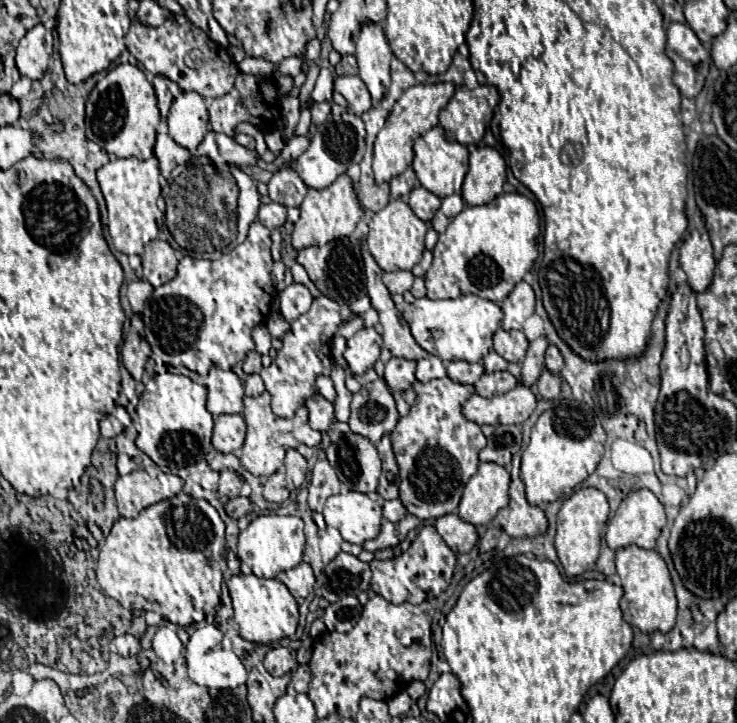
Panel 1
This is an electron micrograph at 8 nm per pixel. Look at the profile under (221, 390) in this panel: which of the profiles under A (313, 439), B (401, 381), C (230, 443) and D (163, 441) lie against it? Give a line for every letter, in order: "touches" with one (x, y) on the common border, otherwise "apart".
A: touches (243, 405)
B: apart
C: touches (227, 413)
D: touches (206, 399)

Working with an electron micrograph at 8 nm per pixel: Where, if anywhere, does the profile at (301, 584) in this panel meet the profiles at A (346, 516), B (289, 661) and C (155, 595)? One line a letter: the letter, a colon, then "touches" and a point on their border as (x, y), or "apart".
A: apart
B: apart
C: apart

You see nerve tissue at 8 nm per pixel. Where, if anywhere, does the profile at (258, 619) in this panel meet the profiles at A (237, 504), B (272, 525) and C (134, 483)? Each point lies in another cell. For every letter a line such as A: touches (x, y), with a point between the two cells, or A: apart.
A: apart
B: touches (262, 578)
C: apart

